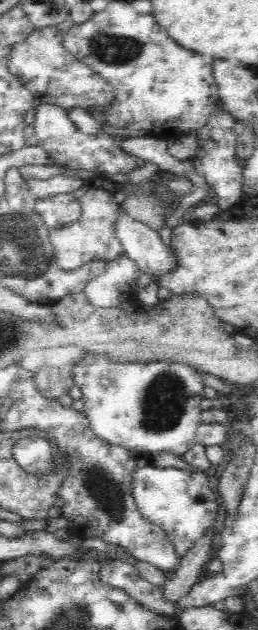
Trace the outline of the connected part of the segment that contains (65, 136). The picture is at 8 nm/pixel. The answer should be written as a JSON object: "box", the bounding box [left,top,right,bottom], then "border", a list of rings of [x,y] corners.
{"box":[34,104,151,176],"border":[[[36,104],[34,127],[40,146],[53,165],[73,171],[89,171],[96,176],[111,176],[114,174],[127,175],[132,171],[144,168],[151,162],[127,153],[123,149],[123,142],[131,136],[109,134],[109,132],[83,133],[71,118],[68,111],[54,104]]]}

